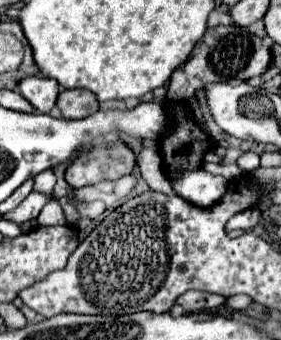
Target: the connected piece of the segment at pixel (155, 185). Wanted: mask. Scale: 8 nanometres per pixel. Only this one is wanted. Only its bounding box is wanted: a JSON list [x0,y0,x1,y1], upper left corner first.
[138,141,176,195]

